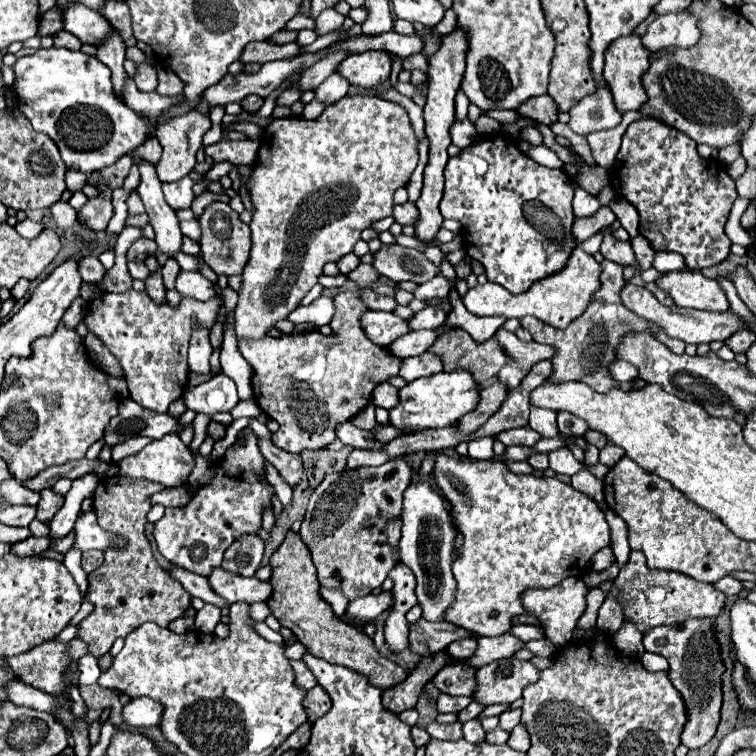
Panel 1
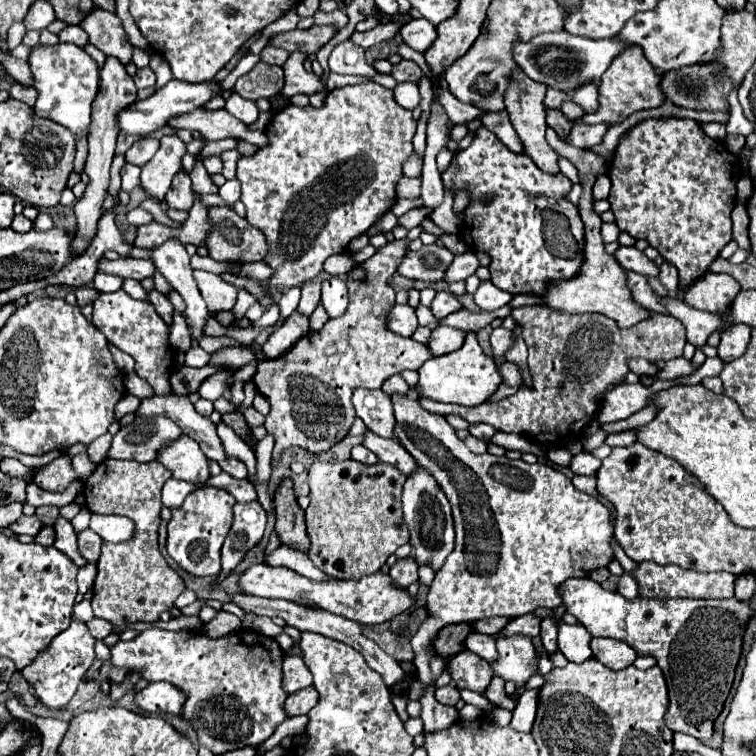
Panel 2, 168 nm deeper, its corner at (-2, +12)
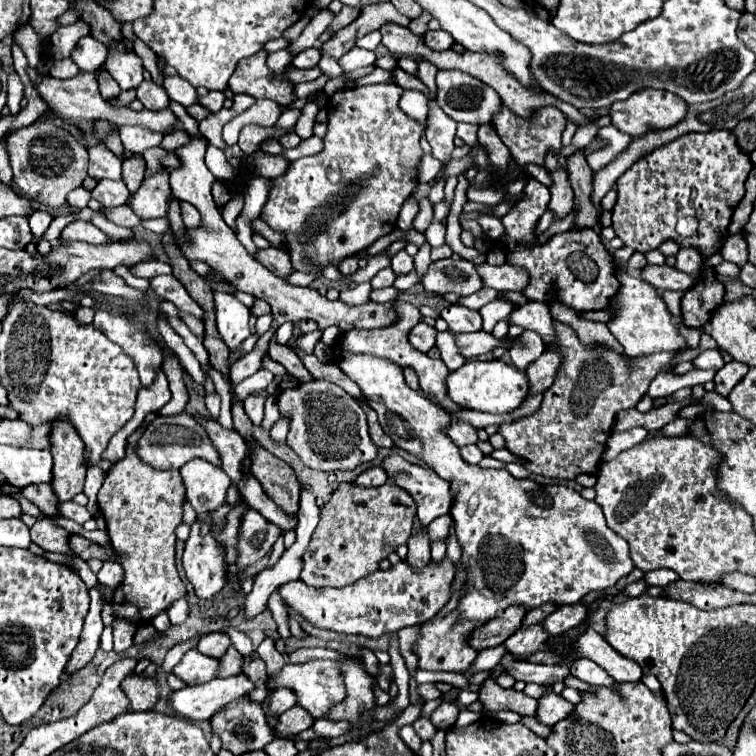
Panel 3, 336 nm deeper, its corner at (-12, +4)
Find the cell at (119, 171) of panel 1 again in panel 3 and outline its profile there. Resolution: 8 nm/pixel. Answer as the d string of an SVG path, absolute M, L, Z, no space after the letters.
M120 126L120 140L126 150L134 154L142 154L148 148L160 146L162 134L150 132L148 128L142 128L142 126Z

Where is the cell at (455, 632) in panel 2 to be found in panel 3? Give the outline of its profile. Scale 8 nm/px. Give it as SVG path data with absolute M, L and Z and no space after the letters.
M524 606L506 608L500 616L492 618L492 620L488 620L488 624L476 628L476 632L470 638L472 648L484 650L484 648L504 644L514 632L520 630L526 612L528 612L528 608L524 608Z

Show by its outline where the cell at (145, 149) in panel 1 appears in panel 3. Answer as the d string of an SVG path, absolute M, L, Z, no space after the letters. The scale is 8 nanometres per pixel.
M134 156L134 160L128 160L122 164L122 182L130 192L136 192L144 180L144 158Z

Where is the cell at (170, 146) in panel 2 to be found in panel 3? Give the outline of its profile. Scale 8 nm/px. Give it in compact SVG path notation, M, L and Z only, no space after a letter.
M164 170L142 182L138 192L130 198L130 208L140 218L164 218L168 210L168 192L168 170Z

